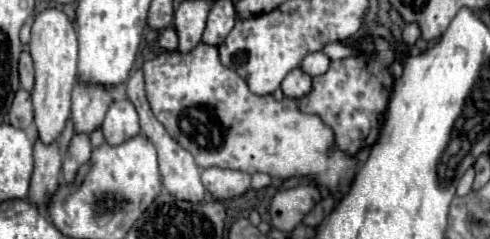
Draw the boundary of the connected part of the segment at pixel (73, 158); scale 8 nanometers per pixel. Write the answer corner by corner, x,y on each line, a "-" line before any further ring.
74,134
70,140
70,146
68,146
68,152
64,154
64,164
62,164
62,176
64,176
66,184
70,184
76,176
76,170
88,162
90,152
92,152
90,136
88,134

